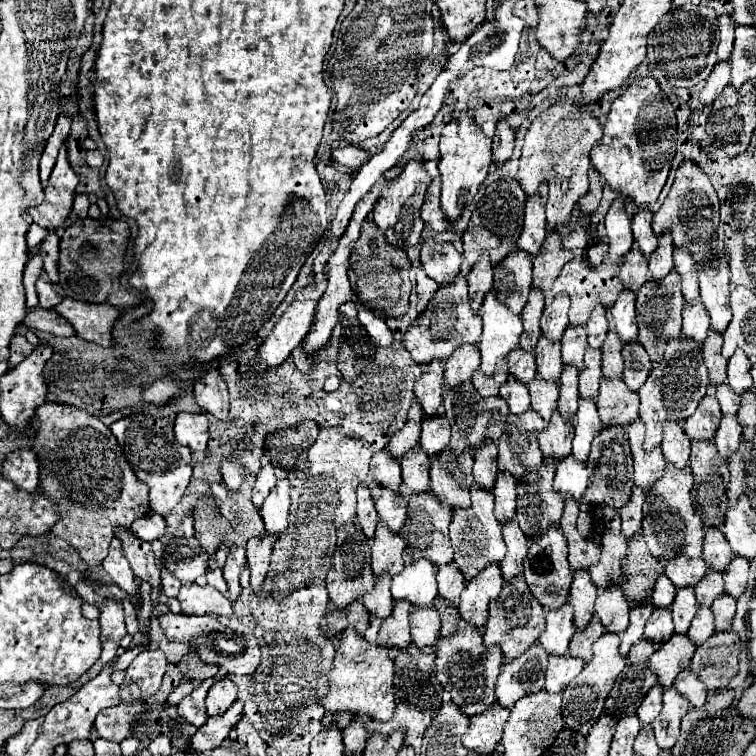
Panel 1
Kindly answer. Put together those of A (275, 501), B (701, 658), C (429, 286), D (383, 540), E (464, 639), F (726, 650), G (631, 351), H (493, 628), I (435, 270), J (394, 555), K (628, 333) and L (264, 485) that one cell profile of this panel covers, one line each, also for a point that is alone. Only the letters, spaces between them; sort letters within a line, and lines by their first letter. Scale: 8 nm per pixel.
A
B F
C
D J
E
G
H
I
K
L

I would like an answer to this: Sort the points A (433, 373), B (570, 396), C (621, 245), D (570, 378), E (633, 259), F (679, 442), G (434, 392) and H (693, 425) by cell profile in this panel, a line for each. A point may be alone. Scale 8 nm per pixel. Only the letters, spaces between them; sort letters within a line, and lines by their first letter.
A G
B D
C
E
F
H

